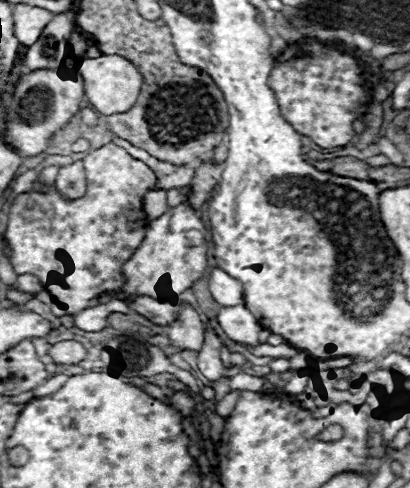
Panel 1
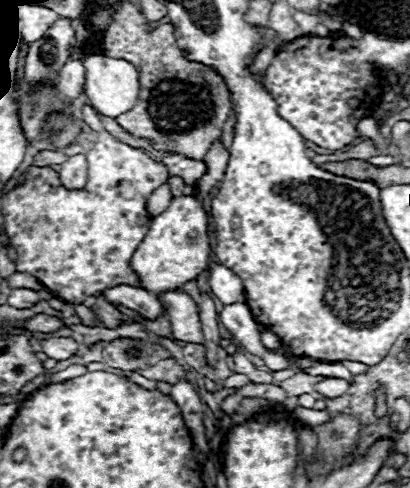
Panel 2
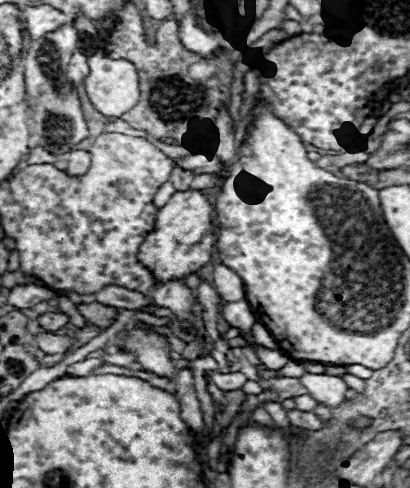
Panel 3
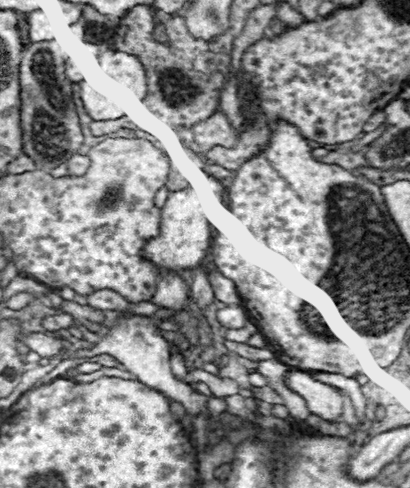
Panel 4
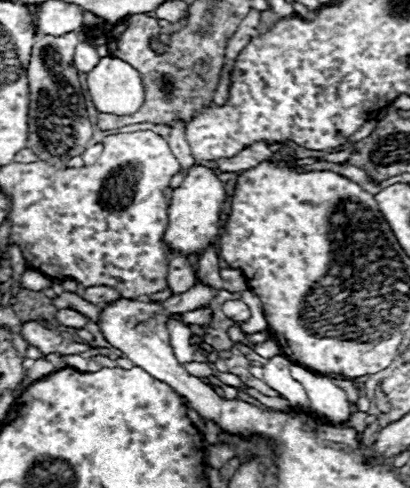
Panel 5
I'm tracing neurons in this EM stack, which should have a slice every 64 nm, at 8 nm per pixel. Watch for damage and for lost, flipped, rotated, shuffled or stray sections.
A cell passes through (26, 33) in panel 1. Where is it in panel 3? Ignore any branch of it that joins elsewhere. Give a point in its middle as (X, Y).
(40, 20)

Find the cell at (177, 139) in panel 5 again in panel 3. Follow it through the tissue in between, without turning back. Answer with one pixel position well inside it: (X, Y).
(182, 180)

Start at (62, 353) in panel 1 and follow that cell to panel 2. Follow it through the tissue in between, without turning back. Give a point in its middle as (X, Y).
(59, 349)

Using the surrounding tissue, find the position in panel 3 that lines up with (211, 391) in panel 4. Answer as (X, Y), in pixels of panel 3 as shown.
(217, 385)

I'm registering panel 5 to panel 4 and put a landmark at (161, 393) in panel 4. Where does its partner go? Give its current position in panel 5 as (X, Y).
(168, 386)

